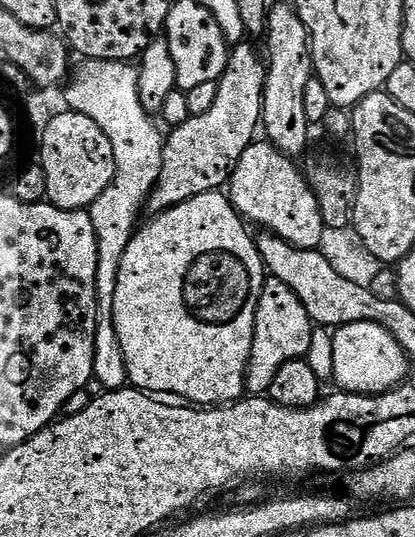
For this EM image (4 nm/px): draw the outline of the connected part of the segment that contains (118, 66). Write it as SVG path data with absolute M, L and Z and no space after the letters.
M84 60L81 63L81 68L71 73L70 79L67 81L66 87L63 89L64 100L71 111L78 114L86 114L86 118L94 118L94 122L98 122L98 126L102 126L102 134L106 134L106 138L110 138L110 146L114 146L114 166L116 167L116 173L114 178L110 182L110 186L106 186L106 190L102 190L102 194L98 194L98 198L92 204L92 207L87 209L87 214L94 222L94 230L96 231L96 237L98 238L98 274L96 275L96 345L94 346L94 370L92 371L95 383L101 389L109 392L117 392L119 388L125 387L129 383L128 371L126 370L126 358L122 354L122 342L118 342L118 330L114 330L114 290L118 286L118 270L120 269L120 263L122 262L122 254L126 254L126 246L130 246L133 236L138 231L138 223L136 219L140 216L140 211L145 211L148 195L151 194L153 188L156 187L156 182L160 177L160 171L162 170L162 154L164 153L164 142L166 139L165 133L160 133L161 125L157 123L155 119L149 114L148 111L142 106L142 102L138 96L138 68L135 63L125 62L122 60Z

